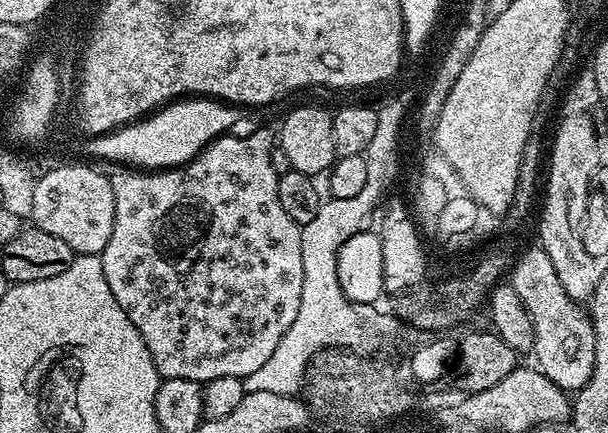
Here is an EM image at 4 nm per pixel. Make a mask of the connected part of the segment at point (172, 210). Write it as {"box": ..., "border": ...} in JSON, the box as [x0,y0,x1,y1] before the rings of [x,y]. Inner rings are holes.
{"box":[101,131,301,385],"border":[[[267,131],[235,134],[220,135],[190,162],[174,169],[119,169],[123,171],[110,172],[109,175],[113,185],[113,233],[109,233],[109,245],[105,245],[101,256],[105,281],[109,281],[113,297],[117,297],[117,305],[125,309],[125,317],[129,317],[137,333],[141,333],[153,357],[153,365],[163,379],[188,379],[201,385],[201,369],[233,369],[233,349],[249,349],[249,337],[265,337],[265,323],[273,321],[273,291],[283,291],[283,259],[301,259],[301,227],[281,205],[277,193],[280,175],[273,173],[269,161],[272,132],[271,135]]]}

